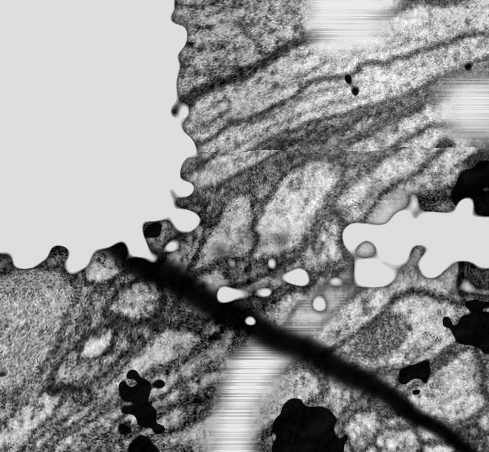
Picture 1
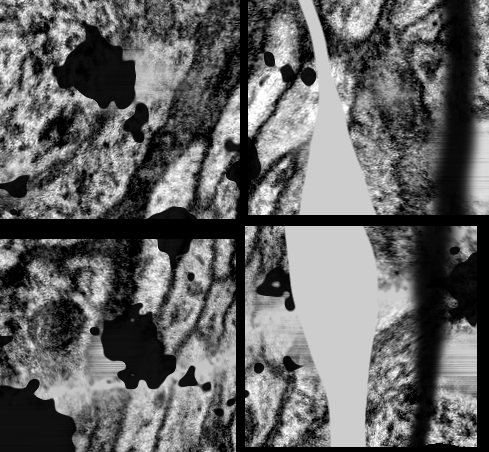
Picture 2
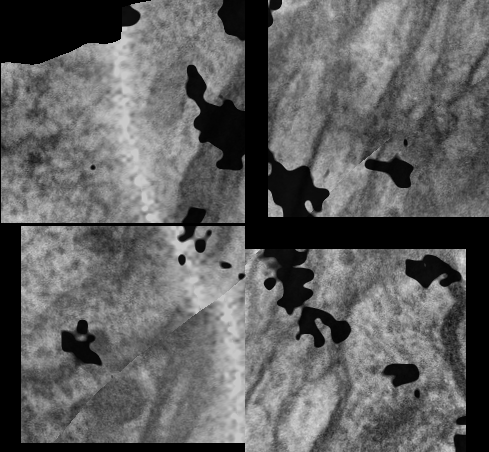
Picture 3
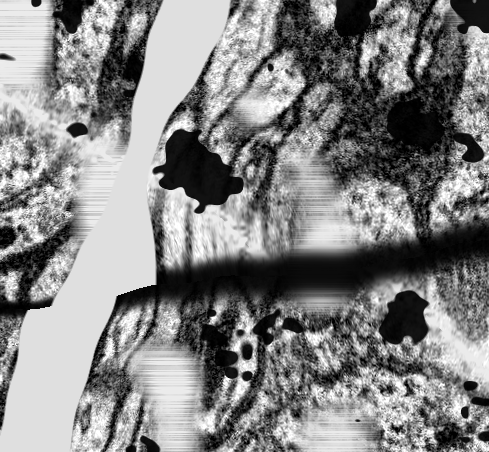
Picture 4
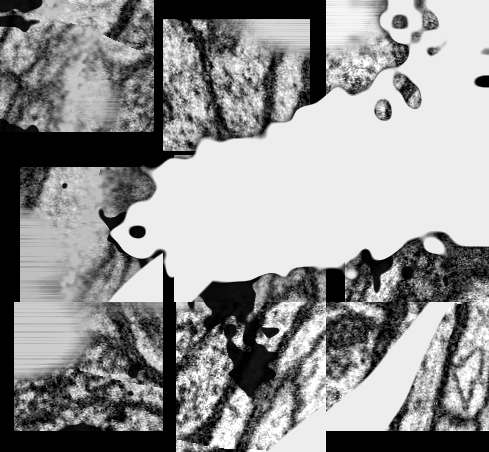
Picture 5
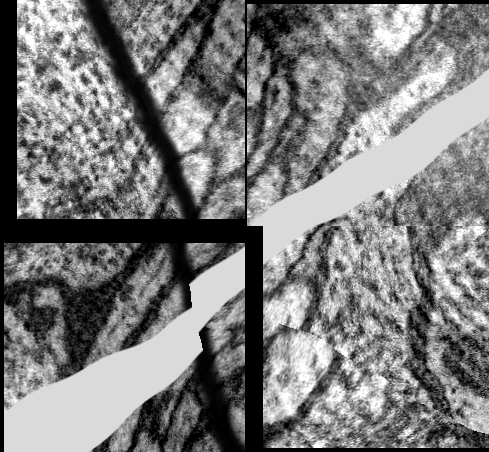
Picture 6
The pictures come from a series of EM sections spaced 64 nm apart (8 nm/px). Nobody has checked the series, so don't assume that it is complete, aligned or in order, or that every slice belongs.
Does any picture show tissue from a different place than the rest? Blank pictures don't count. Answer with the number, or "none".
1

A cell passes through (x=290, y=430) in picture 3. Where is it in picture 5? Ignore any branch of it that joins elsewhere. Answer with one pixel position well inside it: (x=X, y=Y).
(x=84, y=11)

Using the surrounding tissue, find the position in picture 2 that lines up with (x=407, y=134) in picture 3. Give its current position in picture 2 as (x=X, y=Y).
(x=390, y=65)

